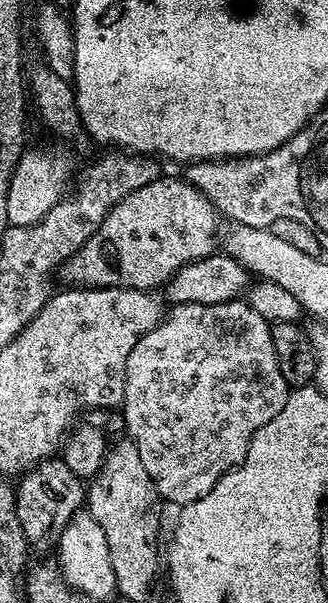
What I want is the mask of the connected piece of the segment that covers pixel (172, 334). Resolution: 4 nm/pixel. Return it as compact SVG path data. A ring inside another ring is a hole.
M241 299L229 300L216 306L175 304L163 315L162 321L155 328L148 330L148 334L144 334L136 342L136 346L132 346L132 354L128 354L126 363L124 398L120 413L122 412L122 420L126 423L125 435L136 446L136 450L140 450L140 462L144 462L148 478L152 478L159 497L167 505L181 506L204 498L204 494L208 494L208 490L212 490L212 486L216 486L216 482L220 482L224 474L242 465L256 430L260 430L260 426L266 425L267 422L272 422L272 418L276 418L276 414L284 410L284 402L290 397L292 389L284 382L284 374L280 374L280 362L276 358L276 346L272 346L270 326L270 321L256 314L254 307Z

